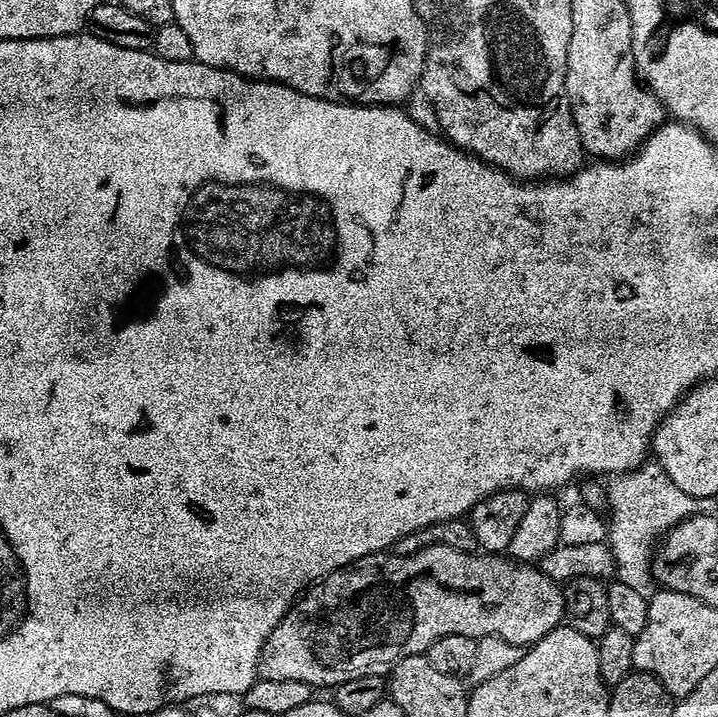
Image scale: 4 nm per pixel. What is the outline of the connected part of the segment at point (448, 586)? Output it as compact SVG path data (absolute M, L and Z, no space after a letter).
M431 544L425 548L418 549L414 554L406 554L405 556L389 554L387 551L363 556L354 563L347 564L345 568L339 568L323 576L321 580L304 589L300 593L298 600L299 603L289 608L287 614L274 626L270 638L266 638L266 642L260 651L258 676L262 680L291 678L293 682L306 682L316 690L320 690L320 688L335 689L337 684L350 682L350 678L384 676L391 669L392 665L397 660L401 660L402 657L418 656L427 653L428 647L439 636L449 636L450 634L462 634L463 636L473 638L501 636L506 638L506 642L514 642L521 646L531 646L538 643L550 630L561 627L564 620L564 594L561 585L557 581L550 579L538 566L533 566L528 562L513 563L511 559L505 558L500 554L481 554L479 551L463 552L462 550L454 550L445 544Z

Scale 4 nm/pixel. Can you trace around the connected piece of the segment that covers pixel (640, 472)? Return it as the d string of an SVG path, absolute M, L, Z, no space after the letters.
M645 462L634 471L613 475L606 484L608 518L606 542L614 554L617 581L645 598L654 590L651 557L656 541L678 522L699 515L702 502L674 485L674 480L655 462Z

